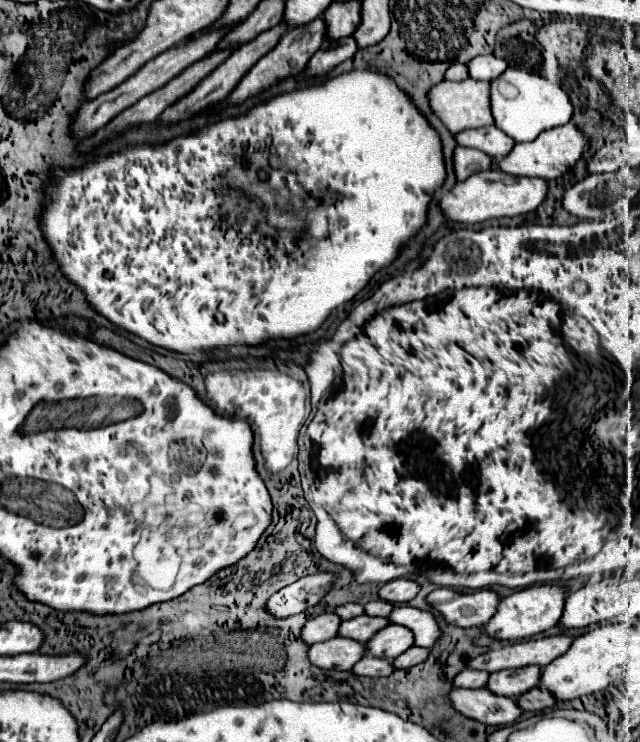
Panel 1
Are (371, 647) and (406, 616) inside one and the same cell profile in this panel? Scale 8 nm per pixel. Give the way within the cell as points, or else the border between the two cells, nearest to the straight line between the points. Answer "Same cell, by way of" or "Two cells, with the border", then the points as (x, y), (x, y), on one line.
Two cells, with the border (389, 624), (395, 626), (402, 626), (406, 627), (406, 629), (409, 629), (413, 633), (413, 646)

